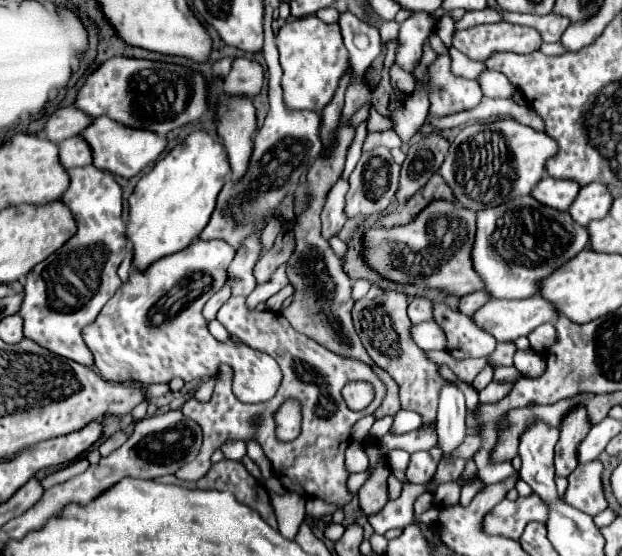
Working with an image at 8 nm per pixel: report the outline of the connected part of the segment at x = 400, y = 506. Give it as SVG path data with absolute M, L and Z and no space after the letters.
M431 479L423 485L413 485L413 483L403 483L403 493L399 499L389 501L387 505L368 517L368 521L377 531L388 531L389 529L403 529L407 523L413 521L413 503L421 493L435 493L437 483Z

